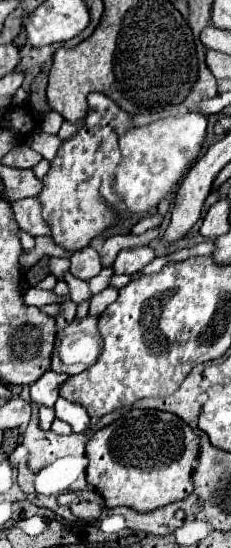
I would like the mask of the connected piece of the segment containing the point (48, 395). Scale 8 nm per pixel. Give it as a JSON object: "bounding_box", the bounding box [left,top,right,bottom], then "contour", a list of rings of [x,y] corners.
{"bounding_box":[31,370,67,406],"contour":[[[53,370],[45,372],[35,384],[31,384],[31,400],[39,406],[53,406],[59,398],[59,386],[67,378],[67,374],[55,374]]]}

